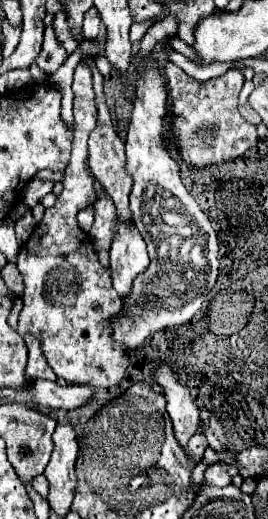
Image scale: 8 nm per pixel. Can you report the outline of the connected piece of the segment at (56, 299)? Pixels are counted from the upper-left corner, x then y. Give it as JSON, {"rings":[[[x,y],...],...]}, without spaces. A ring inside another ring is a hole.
{"rings":[[[80,62],[74,70],[72,90],[76,132],[72,156],[62,180],[63,190],[54,206],[46,208],[42,220],[16,256],[18,270],[24,276],[24,308],[19,315],[17,331],[22,337],[30,333],[40,338],[44,356],[58,378],[70,384],[108,388],[122,380],[130,358],[124,354],[124,346],[110,340],[106,324],[110,316],[120,312],[118,292],[112,288],[110,274],[98,262],[90,236],[82,232],[76,222],[78,212],[92,206],[96,200],[92,178],[86,172],[86,142],[92,126],[96,126],[98,110],[92,90],[92,72],[86,70],[86,62]]]}

